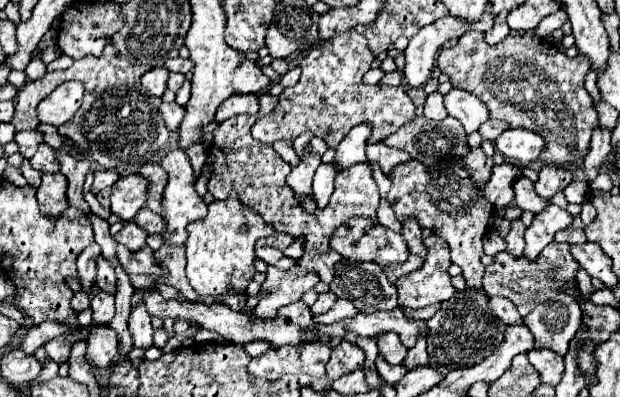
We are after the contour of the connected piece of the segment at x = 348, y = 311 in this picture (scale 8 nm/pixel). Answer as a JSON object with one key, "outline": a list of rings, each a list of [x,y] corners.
{"outline":[[[338,299],[328,313],[316,315],[314,321],[318,321],[318,323],[328,323],[328,325],[330,325],[330,323],[336,323],[336,321],[342,321],[342,319],[348,319],[348,317],[354,317],[356,313],[358,313],[358,311],[356,311],[356,307],[354,307],[352,301]]]}

